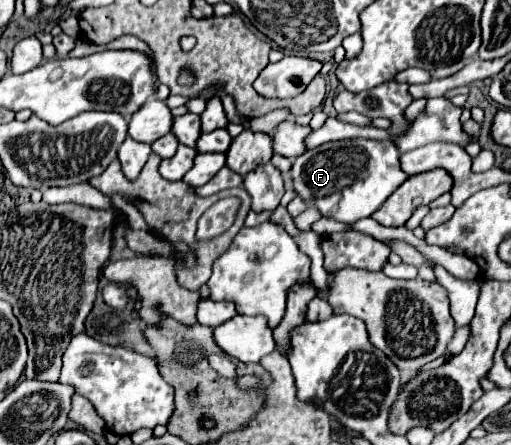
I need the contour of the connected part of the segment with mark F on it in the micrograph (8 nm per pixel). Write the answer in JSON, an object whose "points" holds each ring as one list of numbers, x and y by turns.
{"points":[[370,138,336,140,306,150,294,160,290,176,300,198,314,202,322,216,346,224,372,216,378,206,408,180,408,174,400,168,400,150,396,142]]}

